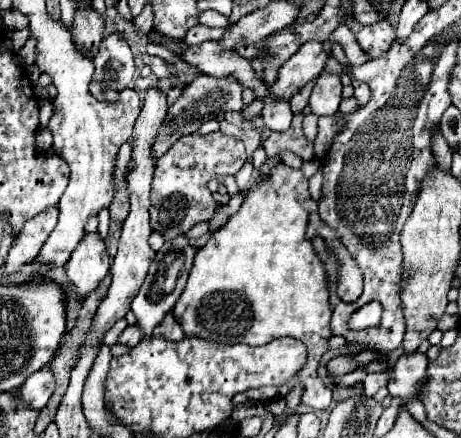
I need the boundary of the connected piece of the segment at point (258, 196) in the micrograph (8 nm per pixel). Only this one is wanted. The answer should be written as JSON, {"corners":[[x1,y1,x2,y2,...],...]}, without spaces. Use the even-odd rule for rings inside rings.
{"corners":[[277,165,269,177,257,177,241,209,227,219,227,223,211,235,211,239,197,251,191,277,181,293,173,317,179,321,187,337,201,337,213,343,249,343,265,345,275,337,295,337,307,345,309,359,305,369,297,375,297,382,303,384,305,393,301,395,301,405,323,411,331,405,331,393,317,377,317,365,321,355,329,349,327,339,331,337,329,319,329,291,323,263,317,259,311,237,333,237,333,231,321,223,317,213,317,203,311,199,307,189,307,179,301,171,293,171,287,165]]}

